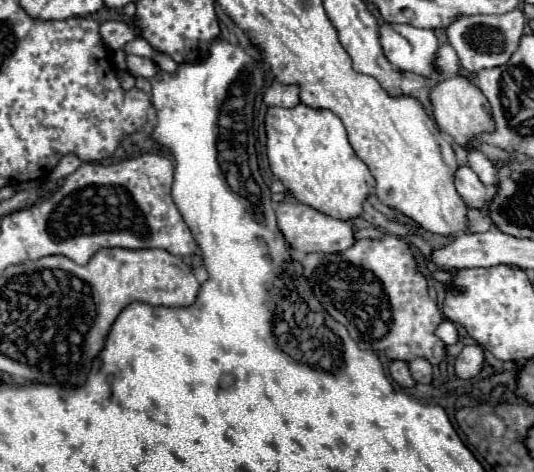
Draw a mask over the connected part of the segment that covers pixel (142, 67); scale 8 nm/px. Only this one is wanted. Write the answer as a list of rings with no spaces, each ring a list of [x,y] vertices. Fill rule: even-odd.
[[[127,54],[127,72],[133,76],[133,78],[153,78],[157,74],[157,64],[151,60],[151,58],[141,58],[141,56],[135,56],[135,54]]]

